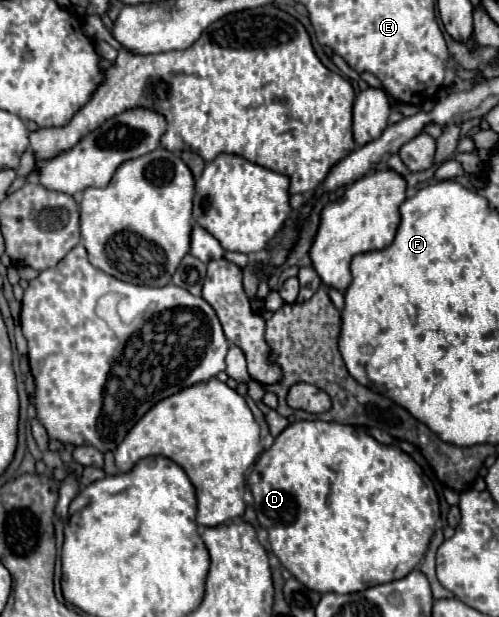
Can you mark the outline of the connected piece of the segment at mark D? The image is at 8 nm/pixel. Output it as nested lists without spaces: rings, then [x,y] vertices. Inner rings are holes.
[[[318,419],[301,420],[288,425],[276,437],[274,445],[268,451],[264,451],[262,457],[258,457],[258,461],[254,463],[254,469],[250,473],[248,485],[250,485],[250,491],[254,495],[254,511],[256,511],[258,523],[268,531],[268,541],[272,545],[274,555],[302,585],[306,585],[318,593],[328,593],[328,591],[356,593],[356,591],[362,591],[362,589],[372,587],[372,585],[380,585],[380,583],[388,583],[388,581],[406,577],[424,559],[424,555],[428,551],[428,543],[434,535],[436,521],[440,517],[438,495],[436,495],[434,487],[428,489],[428,483],[424,481],[421,466],[409,454],[402,451],[400,447],[390,447],[390,445],[378,443],[374,437],[370,437],[364,431],[358,431],[350,425],[340,425],[334,421],[326,423],[326,421]]]

